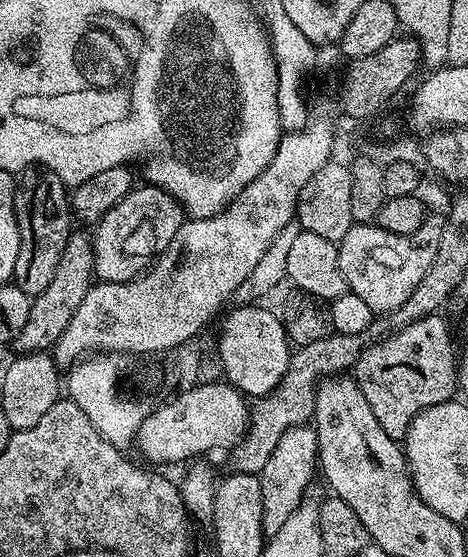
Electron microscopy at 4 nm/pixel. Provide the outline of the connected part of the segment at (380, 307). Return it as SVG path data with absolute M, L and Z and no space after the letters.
M428 214L414 234L395 236L377 228L375 223L353 223L352 228L346 230L346 238L338 241L338 266L348 283L348 291L358 294L374 314L398 310L414 294L422 278L426 278L426 270L430 270L430 262L434 262L438 254L443 225L439 215Z

